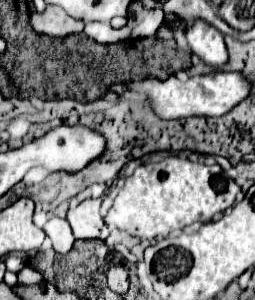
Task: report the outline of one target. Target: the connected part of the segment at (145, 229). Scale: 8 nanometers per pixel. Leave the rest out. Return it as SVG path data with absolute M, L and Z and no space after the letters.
M166 157L160 163L144 163L126 179L122 191L112 205L112 221L118 229L144 239L164 237L176 229L184 229L196 221L212 221L214 215L232 207L238 185L222 171L220 165L206 165L182 157Z

